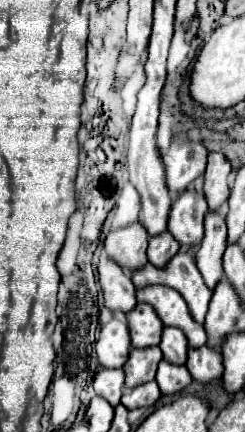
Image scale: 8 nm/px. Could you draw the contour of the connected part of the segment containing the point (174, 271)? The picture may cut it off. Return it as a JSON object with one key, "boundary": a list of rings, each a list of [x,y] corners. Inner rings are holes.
{"boundary":[[[192,249],[178,251],[172,257],[172,261],[162,269],[158,269],[156,265],[146,263],[144,269],[132,271],[132,281],[134,281],[136,287],[168,285],[168,287],[176,289],[186,299],[192,317],[196,321],[204,321],[212,291],[202,281],[202,275],[196,267]]]}

